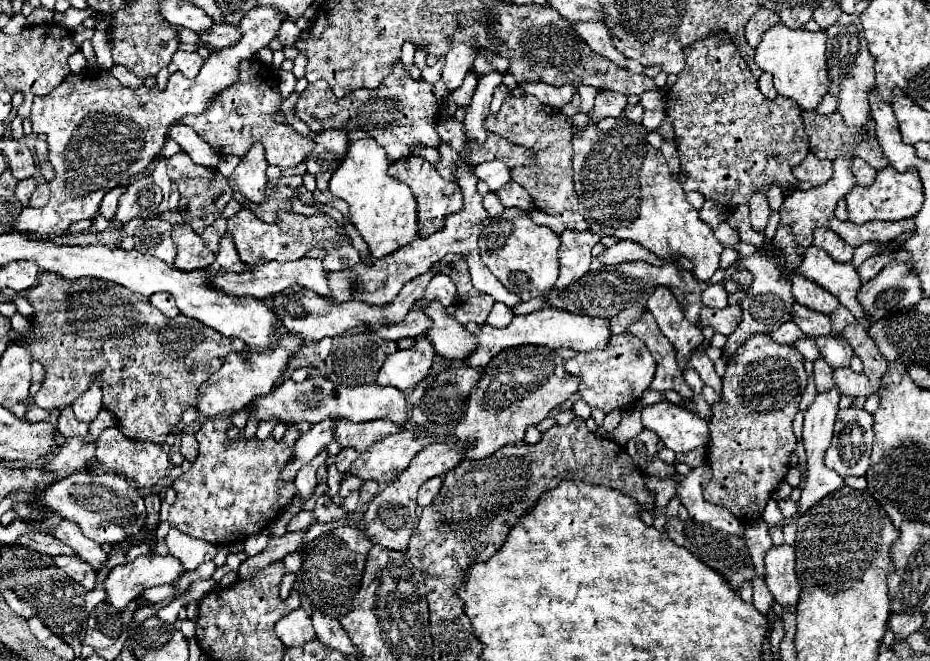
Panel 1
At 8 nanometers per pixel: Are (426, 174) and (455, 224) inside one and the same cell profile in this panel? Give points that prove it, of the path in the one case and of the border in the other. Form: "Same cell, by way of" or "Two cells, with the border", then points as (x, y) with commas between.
Two cells, with the border (419, 236), (431, 235), (443, 229), (448, 215), (462, 211), (464, 208), (464, 196), (457, 180)

